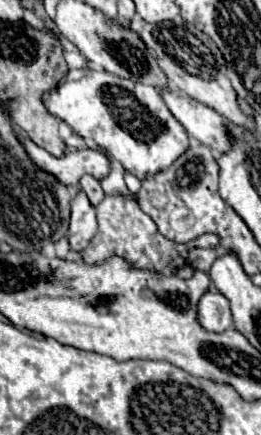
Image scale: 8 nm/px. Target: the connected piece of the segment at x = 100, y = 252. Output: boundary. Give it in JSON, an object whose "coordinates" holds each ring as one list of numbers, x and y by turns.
{"coordinates":[[105,194,103,202,95,208,97,212,97,234,91,238,89,246,85,250,79,252,79,256,85,262,103,262,105,258,117,254,129,262,133,262,137,268,143,270,153,270,165,276,175,274,179,268,183,268,187,264,187,258,181,256,181,246,179,242,171,242,167,238,163,238,157,232,155,222,141,212,141,208,137,206,135,198,127,198,123,194]]}

